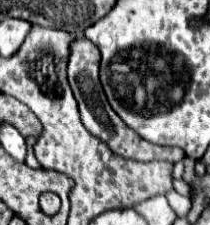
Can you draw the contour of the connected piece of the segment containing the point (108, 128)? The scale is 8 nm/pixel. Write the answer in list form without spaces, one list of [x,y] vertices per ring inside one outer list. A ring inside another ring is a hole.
[[[75,42],[71,46],[71,58],[69,58],[69,84],[73,88],[75,100],[79,104],[79,114],[81,114],[81,122],[83,126],[97,136],[99,140],[103,140],[113,154],[123,156],[123,158],[131,158],[131,160],[139,160],[139,162],[149,162],[149,160],[167,160],[167,162],[177,162],[183,160],[185,154],[181,148],[169,148],[169,146],[155,146],[143,138],[139,138],[139,134],[135,134],[135,130],[127,128],[125,122],[113,112],[113,108],[109,106],[101,82],[99,82],[99,62],[101,62],[101,54],[99,50],[89,42]]]

